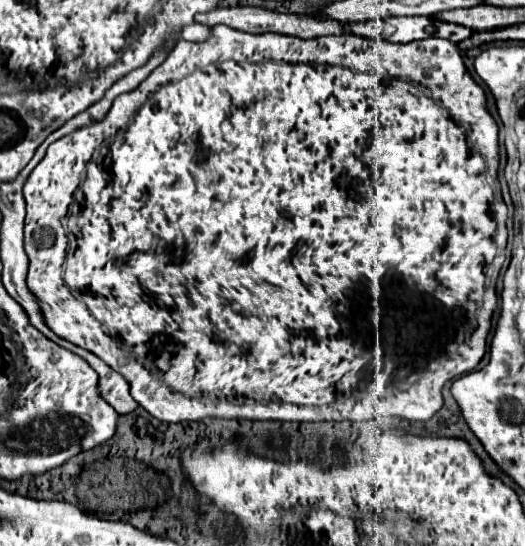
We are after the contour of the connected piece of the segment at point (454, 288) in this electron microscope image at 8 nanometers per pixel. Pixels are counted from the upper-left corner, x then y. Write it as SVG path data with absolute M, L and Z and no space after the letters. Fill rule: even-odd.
M215 25L211 29L209 39L205 39L201 43L189 43L189 41L181 39L175 45L175 49L169 53L169 57L159 65L159 69L155 69L137 89L123 93L113 101L111 109L107 111L107 115L101 121L95 121L87 127L79 127L79 129L71 131L69 135L65 135L59 141L49 145L45 159L33 169L33 173L29 175L29 179L23 185L23 195L27 201L25 253L29 257L29 271L27 271L25 281L27 281L27 287L33 293L33 297L39 301L39 309L43 313L43 321L47 323L47 327L57 337L91 351L103 363L107 363L111 369L121 373L131 385L133 399L141 407L145 407L151 415L155 415L155 419L159 419L159 421L179 423L179 421L199 421L203 417L277 419L277 421L299 421L299 423L301 421L369 421L375 417L401 417L407 421L427 421L443 405L443 397L441 397L443 385L447 381L463 375L463 373L473 371L485 355L487 333L491 329L491 315L493 315L495 305L497 305L495 281L497 281L497 275L500 274L497 273L499 269L495 269L493 275L491 273L486 275L486 268L491 265L495 257L505 257L508 241L506 227L508 208L502 199L500 184L497 181L497 169L499 169L497 123L487 113L485 91L467 73L455 43L447 43L447 39L421 39L419 43L397 45L397 43L387 43L387 41L359 39L355 35L327 35L327 37L319 37L319 39L295 39L295 37L271 35L271 33L269 35L251 35L251 33L229 29L225 25ZM393 77L411 77L417 83L402 78L393 79ZM371 161L379 163L379 167L381 167L381 177L377 181L371 177L371 173L367 169L367 163L371 163ZM65 205L67 205L69 219L65 215ZM63 239L67 239L65 275L63 275Z

